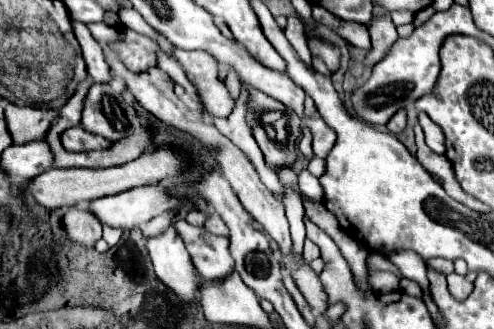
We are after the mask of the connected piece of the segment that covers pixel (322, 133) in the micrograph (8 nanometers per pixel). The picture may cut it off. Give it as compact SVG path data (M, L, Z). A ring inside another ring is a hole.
M304 119L304 125L310 127L310 131L312 131L312 137L314 137L314 143L312 143L314 145L314 155L326 157L328 149L334 147L336 135L320 119Z

